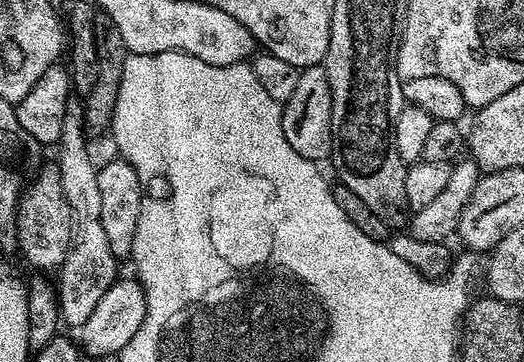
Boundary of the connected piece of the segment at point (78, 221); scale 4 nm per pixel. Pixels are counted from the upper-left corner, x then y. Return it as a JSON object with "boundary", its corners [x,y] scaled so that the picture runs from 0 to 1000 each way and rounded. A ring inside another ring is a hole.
{"boundary":[[[137,271],[122,315],[122,359],[115,359],[115,381],[107,401],[107,450],[122,514],[122,547],[130,555],[130,580],[137,591],[134,688],[116,740],[109,743],[107,793],[116,881],[124,892],[128,884],[141,912],[155,909],[156,895],[168,890],[176,856],[183,856],[183,834],[198,823],[198,812],[229,762],[227,710],[214,702],[214,680],[206,680],[206,655],[198,646],[198,613],[191,613],[187,464],[172,434],[164,381],[168,362],[158,320],[158,279]]]}

